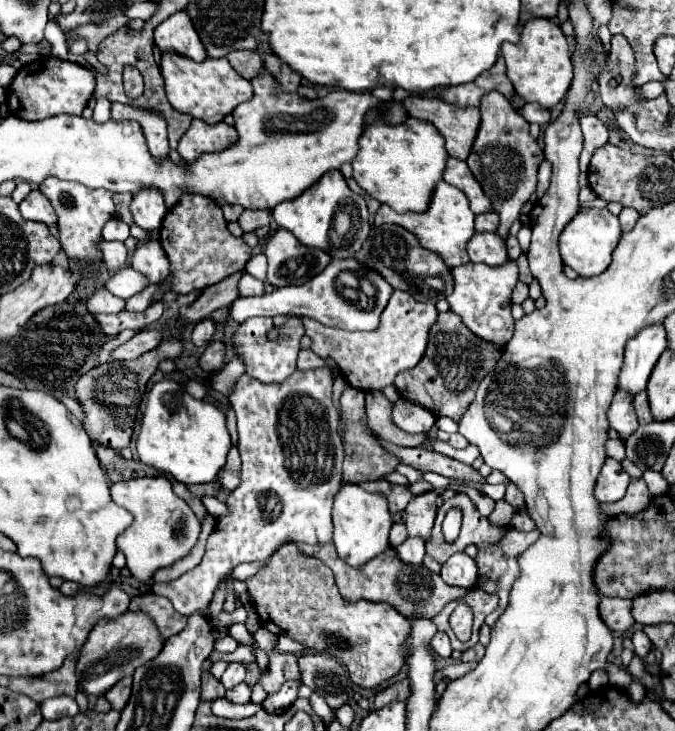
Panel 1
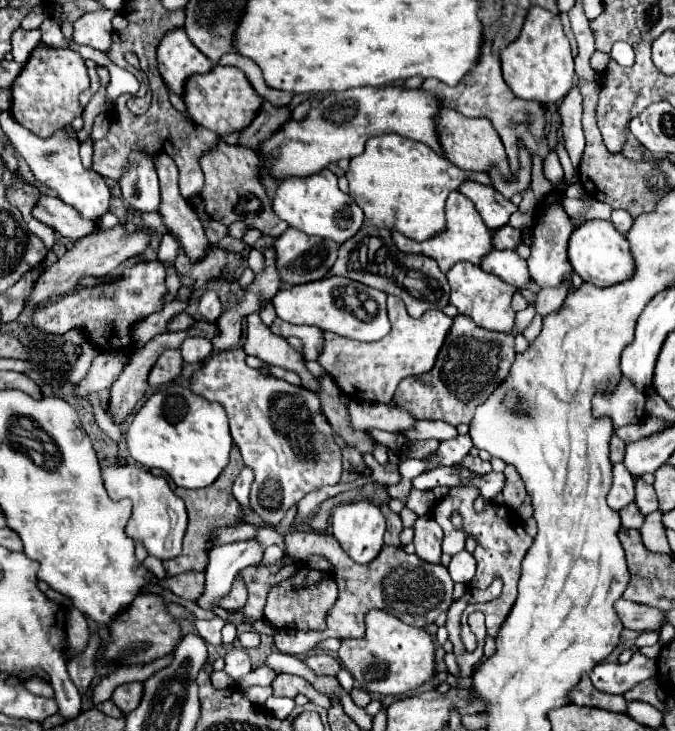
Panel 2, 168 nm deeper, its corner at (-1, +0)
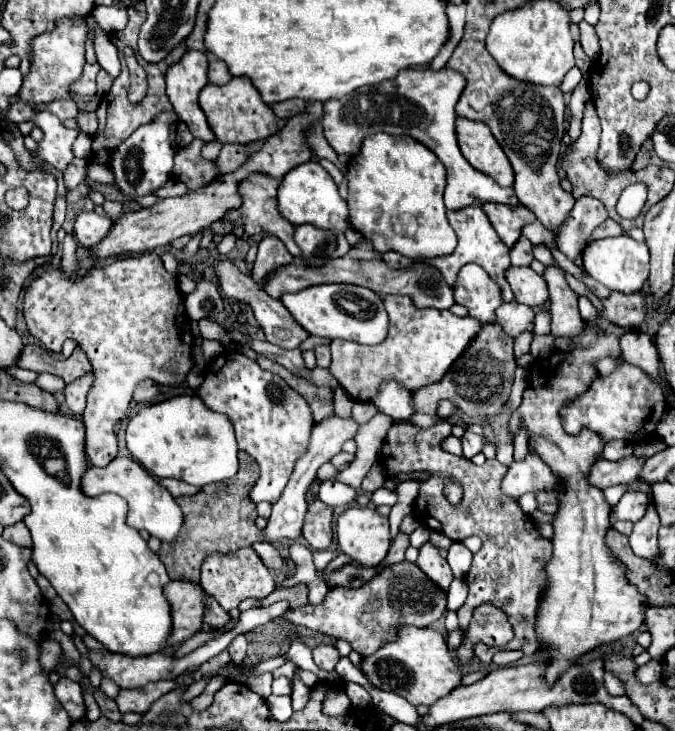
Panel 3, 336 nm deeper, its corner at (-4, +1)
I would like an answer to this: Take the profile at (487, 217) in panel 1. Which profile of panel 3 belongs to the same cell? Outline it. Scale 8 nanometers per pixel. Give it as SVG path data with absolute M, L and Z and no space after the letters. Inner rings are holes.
M521 238L513 248L511 248L511 264L513 266L529 266L533 262L533 248L527 238Z

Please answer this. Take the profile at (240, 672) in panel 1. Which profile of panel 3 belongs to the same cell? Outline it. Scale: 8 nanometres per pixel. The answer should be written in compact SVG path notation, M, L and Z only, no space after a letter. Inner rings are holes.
M239 634L231 640L231 644L227 646L227 652L231 656L231 662L235 666L243 664L243 658L245 658L245 652L247 652L247 640L245 640L245 634Z

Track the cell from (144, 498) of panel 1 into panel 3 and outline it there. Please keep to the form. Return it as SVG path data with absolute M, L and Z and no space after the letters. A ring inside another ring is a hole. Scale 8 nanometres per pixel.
M115 458L105 468L87 468L85 476L81 478L81 492L85 492L87 496L99 496L103 492L119 494L129 504L127 524L135 530L147 530L151 536L159 540L173 542L183 526L183 512L169 494L169 490L163 488L149 472L145 472L145 468L133 458Z

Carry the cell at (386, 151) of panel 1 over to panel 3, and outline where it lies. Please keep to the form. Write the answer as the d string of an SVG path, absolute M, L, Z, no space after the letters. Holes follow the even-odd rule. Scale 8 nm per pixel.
M373 134L363 140L361 150L351 158L347 166L349 178L349 220L351 226L371 240L375 252L399 252L411 260L447 256L457 246L457 236L447 220L447 210L443 204L445 190L445 166L437 156L425 148L421 142L409 136Z

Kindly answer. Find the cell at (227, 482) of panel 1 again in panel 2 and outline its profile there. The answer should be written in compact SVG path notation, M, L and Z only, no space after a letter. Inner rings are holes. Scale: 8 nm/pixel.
M244 467L244 469L236 478L232 487L232 494L234 495L234 498L243 507L248 509L251 509L249 503L249 494L253 480L254 480L253 471L248 467Z

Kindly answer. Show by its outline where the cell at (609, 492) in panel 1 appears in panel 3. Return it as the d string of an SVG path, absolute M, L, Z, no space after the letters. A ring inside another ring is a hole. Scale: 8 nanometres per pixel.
M627 492L627 494L623 494L619 504L613 506L615 520L629 520L629 522L641 520L645 516L645 512L647 512L647 500L649 498L643 492Z

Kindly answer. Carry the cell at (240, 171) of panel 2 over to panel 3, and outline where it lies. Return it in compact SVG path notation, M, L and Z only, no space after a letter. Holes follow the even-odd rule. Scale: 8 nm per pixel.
M253 174L253 176L249 176L249 178L239 186L239 192L241 192L241 196L243 196L241 208L231 210L231 212L225 216L225 220L231 222L231 224L243 226L249 236L253 236L253 234L273 234L273 236L277 236L281 242L287 244L287 250L291 252L291 256L293 256L293 258L299 258L299 256L301 256L301 250L297 248L297 244L295 244L295 240L293 240L293 230L295 230L295 226L293 226L289 220L285 220L285 218L281 216L279 208L277 208L277 186L279 186L279 182L277 182L275 178L271 178L271 176L265 176L265 174Z

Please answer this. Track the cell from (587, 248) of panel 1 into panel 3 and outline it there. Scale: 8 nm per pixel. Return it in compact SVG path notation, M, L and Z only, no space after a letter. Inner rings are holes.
M625 234L603 238L585 248L583 266L595 280L605 284L609 290L633 294L633 292L643 290L643 284L649 276L649 248L645 242L637 242Z

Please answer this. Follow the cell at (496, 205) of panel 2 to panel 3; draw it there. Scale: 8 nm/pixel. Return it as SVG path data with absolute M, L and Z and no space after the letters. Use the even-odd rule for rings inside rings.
M485 204L483 212L491 220L499 238L513 248L513 244L521 238L523 226L535 222L535 214L525 206L505 206L505 204Z

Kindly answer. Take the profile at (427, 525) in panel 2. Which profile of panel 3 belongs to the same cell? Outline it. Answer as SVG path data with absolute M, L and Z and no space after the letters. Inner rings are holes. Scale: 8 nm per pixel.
M425 544L421 550L419 550L419 560L417 560L417 566L443 590L447 592L449 590L449 584L453 580L453 572L447 564L445 558L439 556L439 548L433 546L433 544Z

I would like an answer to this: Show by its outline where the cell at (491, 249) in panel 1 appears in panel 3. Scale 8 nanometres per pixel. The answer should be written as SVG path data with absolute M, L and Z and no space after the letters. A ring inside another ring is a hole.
M511 266L507 270L507 282L511 284L515 300L521 304L535 308L535 306L543 306L549 300L549 290L547 290L545 278L539 276L531 268Z

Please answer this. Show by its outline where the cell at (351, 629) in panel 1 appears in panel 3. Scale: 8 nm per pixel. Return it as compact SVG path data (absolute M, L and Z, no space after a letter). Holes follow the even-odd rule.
M401 628L397 642L387 642L373 656L363 658L363 670L367 678L385 692L397 692L413 706L431 706L439 698L461 686L463 670L455 662L445 638L431 628Z

